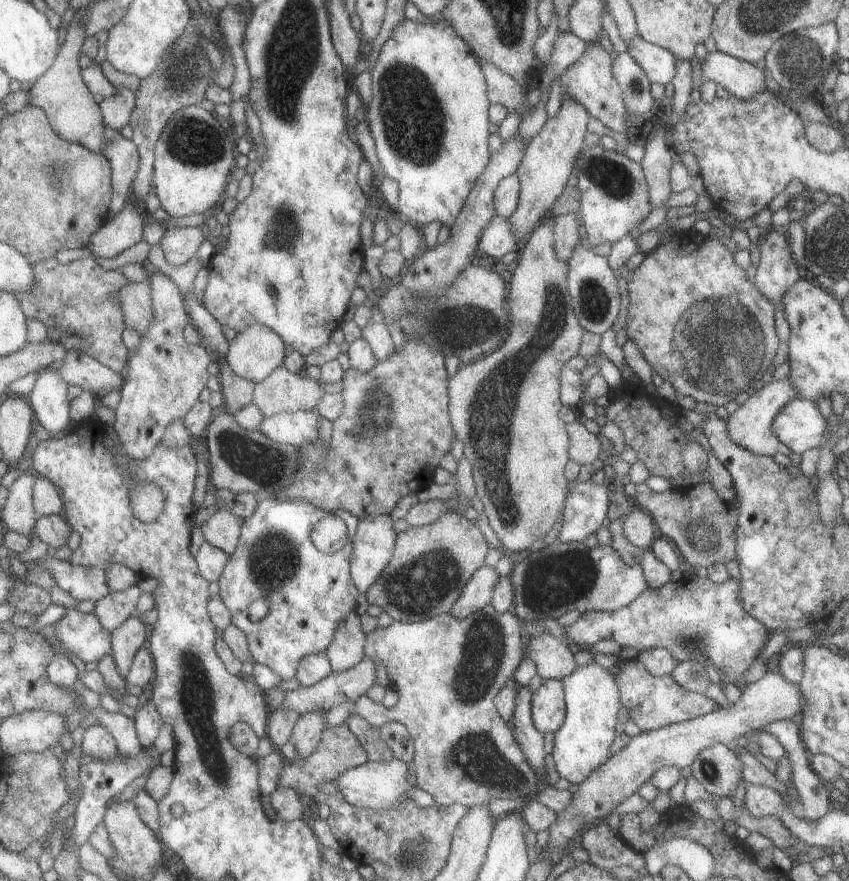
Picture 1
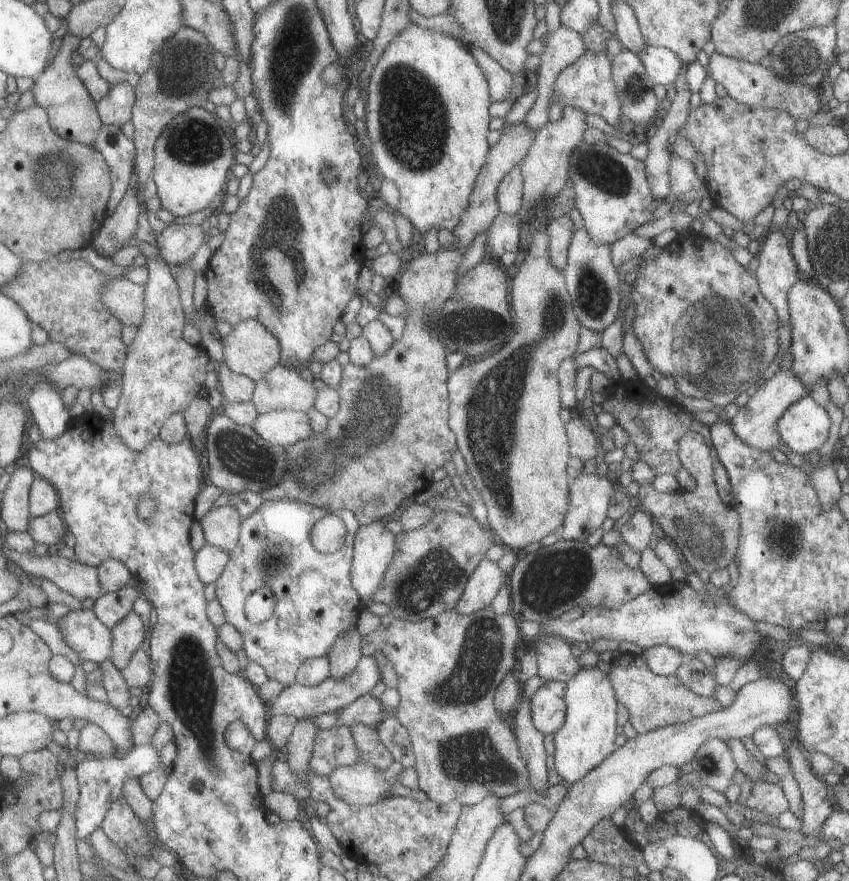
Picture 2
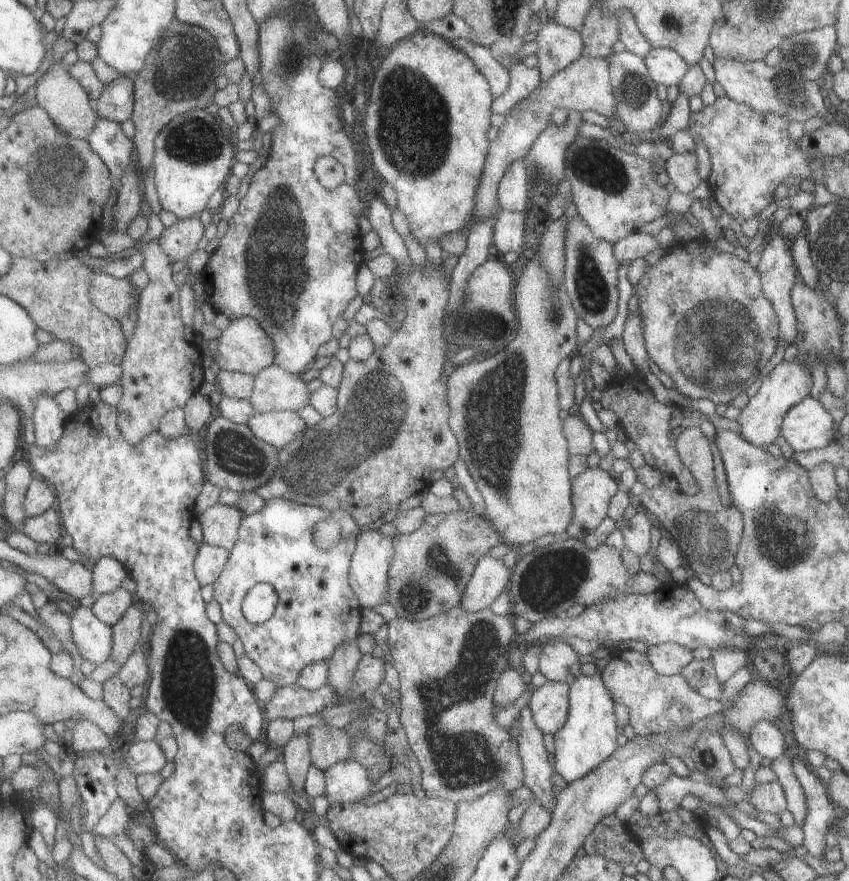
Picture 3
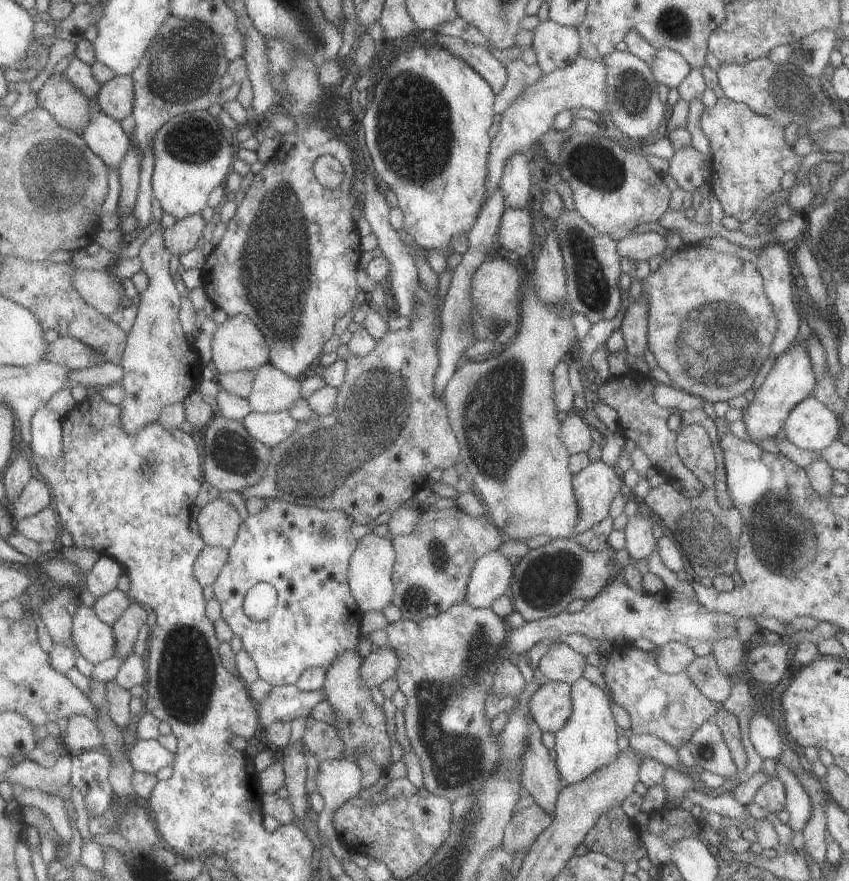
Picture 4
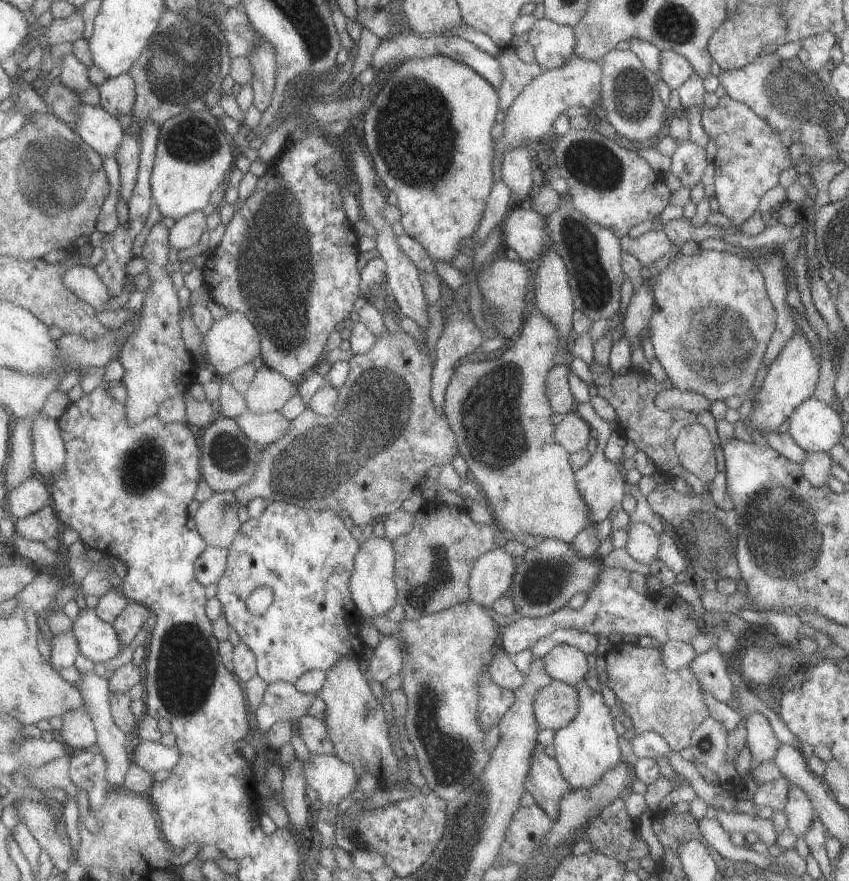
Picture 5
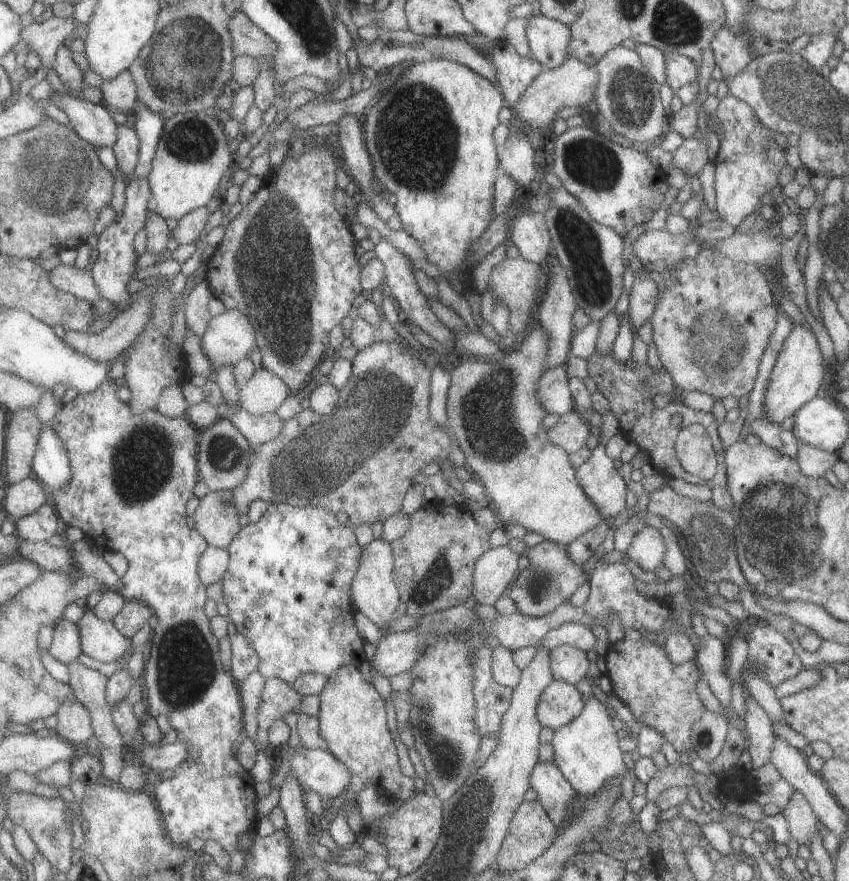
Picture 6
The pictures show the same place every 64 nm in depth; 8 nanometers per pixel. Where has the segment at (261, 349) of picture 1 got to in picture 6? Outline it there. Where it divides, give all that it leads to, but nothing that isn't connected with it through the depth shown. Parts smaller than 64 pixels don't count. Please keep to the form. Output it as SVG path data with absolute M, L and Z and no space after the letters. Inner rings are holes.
M226 309L211 319L202 345L214 369L224 365L234 368L258 346L256 328L240 310Z

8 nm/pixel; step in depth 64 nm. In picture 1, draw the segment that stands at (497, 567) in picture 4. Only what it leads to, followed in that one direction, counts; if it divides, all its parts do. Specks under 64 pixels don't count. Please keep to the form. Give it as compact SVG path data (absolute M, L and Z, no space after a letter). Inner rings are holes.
M484 566L479 567L470 582L466 584L462 595L457 599L450 613L458 619L467 618L474 612L481 610L482 606L490 604L493 586L498 581L499 576L494 568Z

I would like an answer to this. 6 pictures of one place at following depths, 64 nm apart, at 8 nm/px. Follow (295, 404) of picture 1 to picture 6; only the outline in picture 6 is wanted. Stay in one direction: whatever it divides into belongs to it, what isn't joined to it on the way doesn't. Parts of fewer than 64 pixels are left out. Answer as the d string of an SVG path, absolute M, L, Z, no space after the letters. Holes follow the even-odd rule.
M257 369L253 378L240 388L242 408L254 415L274 413L290 398L292 388L273 371Z

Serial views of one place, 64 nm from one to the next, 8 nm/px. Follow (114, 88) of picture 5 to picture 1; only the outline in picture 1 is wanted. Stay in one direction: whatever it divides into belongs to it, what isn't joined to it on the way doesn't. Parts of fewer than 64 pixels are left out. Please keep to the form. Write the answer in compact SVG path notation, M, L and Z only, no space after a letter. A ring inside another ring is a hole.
M118 88L118 94L105 99L102 104L104 123L113 130L120 131L130 124L136 105L136 92L130 88Z

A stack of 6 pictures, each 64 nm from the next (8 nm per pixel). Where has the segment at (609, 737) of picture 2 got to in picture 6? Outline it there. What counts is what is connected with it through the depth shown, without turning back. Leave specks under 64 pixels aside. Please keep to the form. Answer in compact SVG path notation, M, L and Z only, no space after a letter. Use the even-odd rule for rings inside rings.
M585 697L582 700L583 706L582 709L579 711L579 714L575 716L573 720L570 720L567 724L564 724L562 727L556 728L554 730L553 736L550 740L550 744L553 747L553 764L559 769L559 772L562 774L562 777L568 782L568 785L579 795L585 795L585 796L591 796L596 791L598 791L601 788L601 785L603 785L607 779L610 777L615 777L616 774L619 777L623 777L623 775L626 773L625 765L623 764L623 760L621 759L621 750L617 747L617 735L615 735L615 731L613 727L611 726L611 719L609 717L609 714L605 711L604 704L599 701L597 697Z

